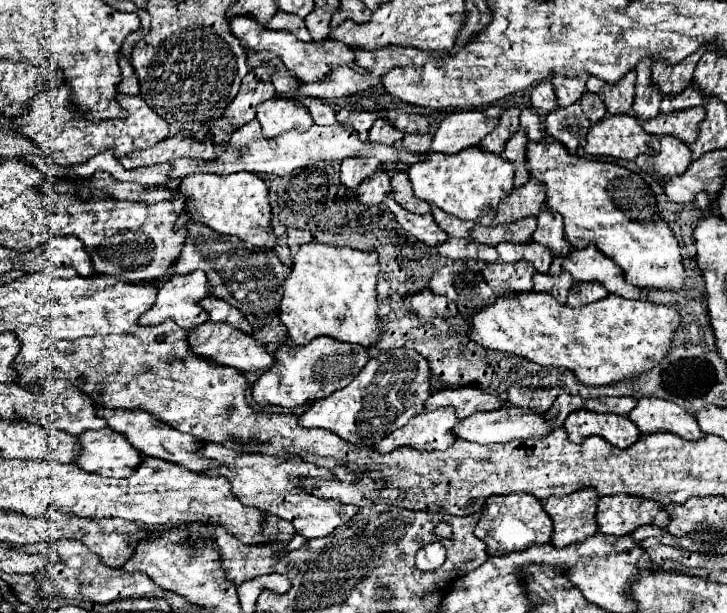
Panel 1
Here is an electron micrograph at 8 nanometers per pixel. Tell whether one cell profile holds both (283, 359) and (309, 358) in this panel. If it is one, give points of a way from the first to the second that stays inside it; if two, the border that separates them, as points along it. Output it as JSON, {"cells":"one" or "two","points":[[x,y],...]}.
{"cells":"one","points":[[284,360]]}

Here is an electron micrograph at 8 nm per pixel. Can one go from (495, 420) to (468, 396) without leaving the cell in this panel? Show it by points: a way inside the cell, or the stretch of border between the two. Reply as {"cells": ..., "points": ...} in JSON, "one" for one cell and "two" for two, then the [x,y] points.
{"cells":"two","points":[[457,421],[463,421],[466,417],[471,417],[473,414],[479,412],[490,412],[501,409],[505,404]]}

